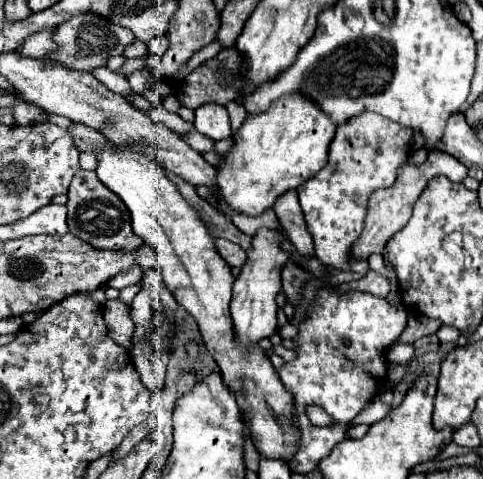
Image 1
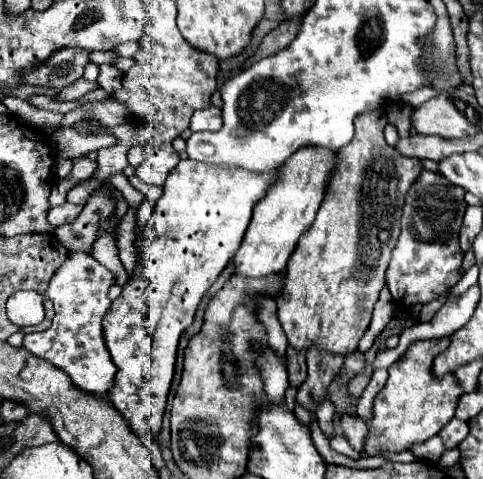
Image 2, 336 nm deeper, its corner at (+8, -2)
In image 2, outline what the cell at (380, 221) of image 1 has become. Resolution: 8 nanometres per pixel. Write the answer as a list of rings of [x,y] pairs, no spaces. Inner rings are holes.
[[[384,110],[362,112],[354,120],[354,138],[346,148],[336,152],[336,172],[328,182],[328,194],[324,196],[316,220],[300,238],[294,254],[286,266],[286,296],[278,298],[278,320],[288,338],[290,348],[306,352],[310,346],[328,350],[340,356],[348,356],[358,350],[358,342],[370,326],[374,304],[378,302],[380,290],[386,286],[384,274],[400,236],[400,216],[404,196],[412,182],[422,172],[416,158],[400,156],[384,140],[384,126],[388,124]]]

